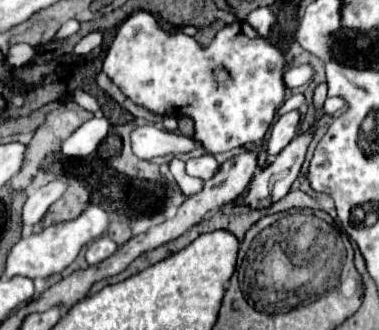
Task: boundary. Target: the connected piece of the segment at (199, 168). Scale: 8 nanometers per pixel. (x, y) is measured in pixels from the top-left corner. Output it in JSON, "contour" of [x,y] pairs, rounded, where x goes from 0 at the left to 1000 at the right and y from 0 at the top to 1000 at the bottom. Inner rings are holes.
{"contour":[[[536,467],[536,473],[493,485],[493,527],[530,545],[551,545],[573,521],[573,509],[578,497],[557,467]]]}

